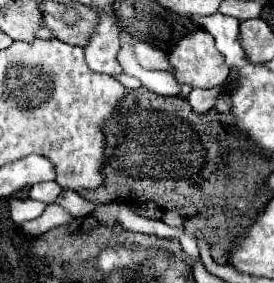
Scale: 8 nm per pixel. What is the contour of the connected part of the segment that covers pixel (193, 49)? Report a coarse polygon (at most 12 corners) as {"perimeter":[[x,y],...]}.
{"perimeter":[[208,30],[180,38],[168,54],[178,84],[214,88],[230,68]]}

